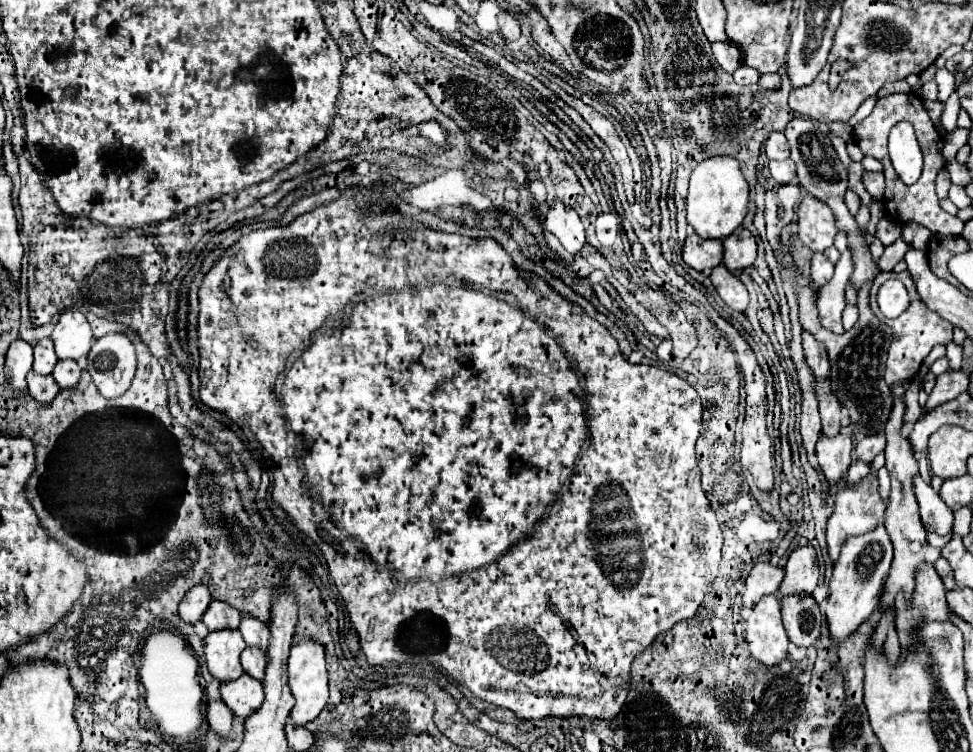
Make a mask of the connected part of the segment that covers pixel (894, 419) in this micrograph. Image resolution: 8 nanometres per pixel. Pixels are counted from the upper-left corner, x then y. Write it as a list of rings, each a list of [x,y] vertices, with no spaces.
[[[894,397],[894,409],[890,411],[890,421],[886,423],[886,467],[890,471],[890,479],[892,479],[892,489],[890,489],[890,497],[888,497],[888,505],[886,505],[886,513],[884,513],[884,525],[886,531],[894,543],[894,561],[890,567],[890,575],[886,579],[884,585],[884,593],[880,599],[880,605],[886,609],[888,605],[894,603],[894,597],[900,589],[904,589],[906,597],[910,599],[910,593],[914,591],[914,571],[922,561],[930,561],[934,563],[940,557],[940,549],[928,545],[926,541],[926,533],[922,529],[922,521],[918,517],[918,503],[914,497],[914,489],[912,489],[912,479],[918,473],[918,463],[914,459],[914,451],[910,449],[910,439],[904,437],[900,433],[902,425],[904,425],[904,413],[906,413],[906,403],[902,397]]]

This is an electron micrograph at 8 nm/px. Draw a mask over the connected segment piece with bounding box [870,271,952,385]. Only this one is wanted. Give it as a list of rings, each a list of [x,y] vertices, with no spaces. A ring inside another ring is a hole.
[[[894,271],[880,273],[880,275],[876,277],[876,281],[874,281],[874,285],[872,285],[872,291],[870,291],[870,305],[872,305],[874,315],[876,315],[880,321],[884,321],[884,323],[892,329],[892,333],[894,333],[894,335],[892,335],[890,349],[888,349],[888,361],[886,361],[886,370],[884,373],[884,380],[888,385],[914,379],[916,373],[918,373],[918,369],[920,369],[920,365],[922,365],[922,361],[924,361],[926,355],[932,351],[932,347],[934,347],[934,345],[940,345],[940,343],[946,345],[948,341],[952,341],[952,325],[950,325],[946,319],[942,319],[938,313],[934,313],[934,311],[926,309],[926,305],[922,305],[920,297],[918,297],[918,293],[916,293],[916,289],[914,289],[914,281],[912,281],[912,277],[910,277],[908,271],[901,273],[894,273]],[[888,279],[900,279],[900,281],[906,285],[908,295],[910,295],[910,305],[908,305],[908,309],[906,309],[900,317],[896,317],[896,319],[886,319],[886,317],[880,313],[878,303],[876,303],[876,293],[878,293],[880,285],[882,285],[884,281],[888,281]]]

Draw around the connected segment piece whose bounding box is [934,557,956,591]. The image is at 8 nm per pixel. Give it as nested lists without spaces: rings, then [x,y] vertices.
[[[940,557],[940,559],[934,563],[934,567],[936,567],[938,575],[942,577],[946,591],[954,589],[954,587],[956,587],[956,583],[954,583],[954,575],[952,575],[952,567],[950,567],[950,563],[948,563],[944,557]]]

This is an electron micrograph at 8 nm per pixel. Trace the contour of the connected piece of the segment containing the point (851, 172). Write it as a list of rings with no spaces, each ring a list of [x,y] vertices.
[[[850,163],[850,167],[848,167],[848,189],[858,193],[858,197],[862,199],[864,205],[870,205],[872,197],[868,195],[868,191],[862,185],[862,169],[864,167],[860,163]]]

